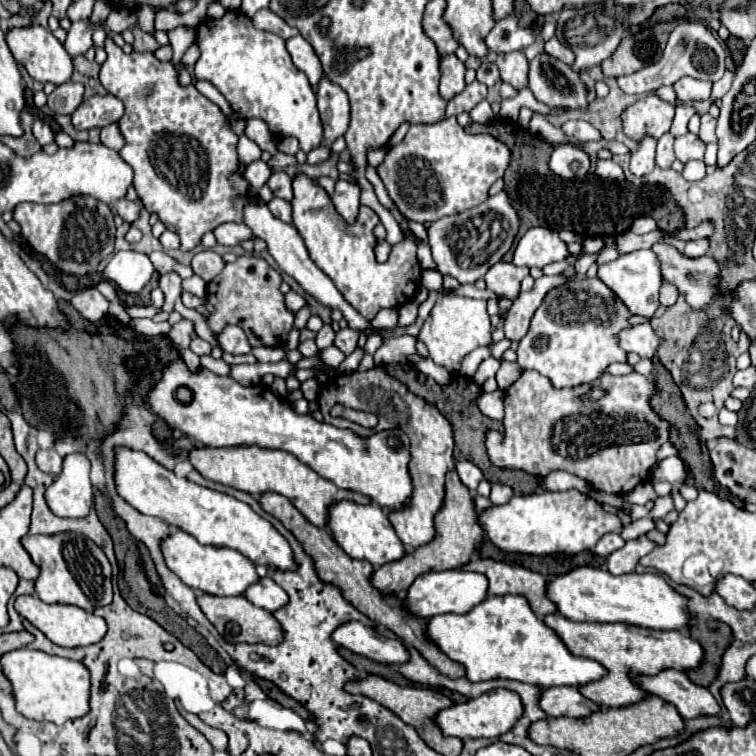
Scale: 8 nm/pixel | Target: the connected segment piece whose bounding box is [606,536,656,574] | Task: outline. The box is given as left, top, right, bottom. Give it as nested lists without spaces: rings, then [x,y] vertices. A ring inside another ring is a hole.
[[[640,536],[636,540],[628,540],[620,550],[612,552],[608,558],[606,558],[606,568],[610,574],[626,574],[626,572],[632,572],[634,566],[638,564],[638,560],[646,554],[652,552],[656,544],[650,542],[646,536]]]

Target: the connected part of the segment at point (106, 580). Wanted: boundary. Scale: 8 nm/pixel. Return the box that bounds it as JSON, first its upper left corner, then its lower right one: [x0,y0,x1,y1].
[22,532,112,612]

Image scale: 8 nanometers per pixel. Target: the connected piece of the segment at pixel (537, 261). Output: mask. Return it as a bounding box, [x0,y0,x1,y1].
[514,228,570,268]

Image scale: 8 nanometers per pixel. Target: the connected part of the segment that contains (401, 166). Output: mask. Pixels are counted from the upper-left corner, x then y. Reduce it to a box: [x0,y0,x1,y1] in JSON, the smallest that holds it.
[378,116,510,224]

